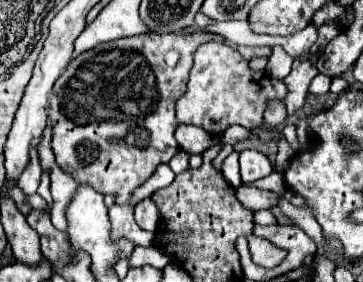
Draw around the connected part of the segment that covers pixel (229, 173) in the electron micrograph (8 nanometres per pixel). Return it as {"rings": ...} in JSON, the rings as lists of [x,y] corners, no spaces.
{"rings":[[[236,150],[224,160],[224,164],[222,164],[222,174],[224,174],[224,178],[226,178],[234,188],[238,188],[238,186],[242,184],[242,180],[240,180],[240,168],[238,168],[238,152],[236,152]]]}

